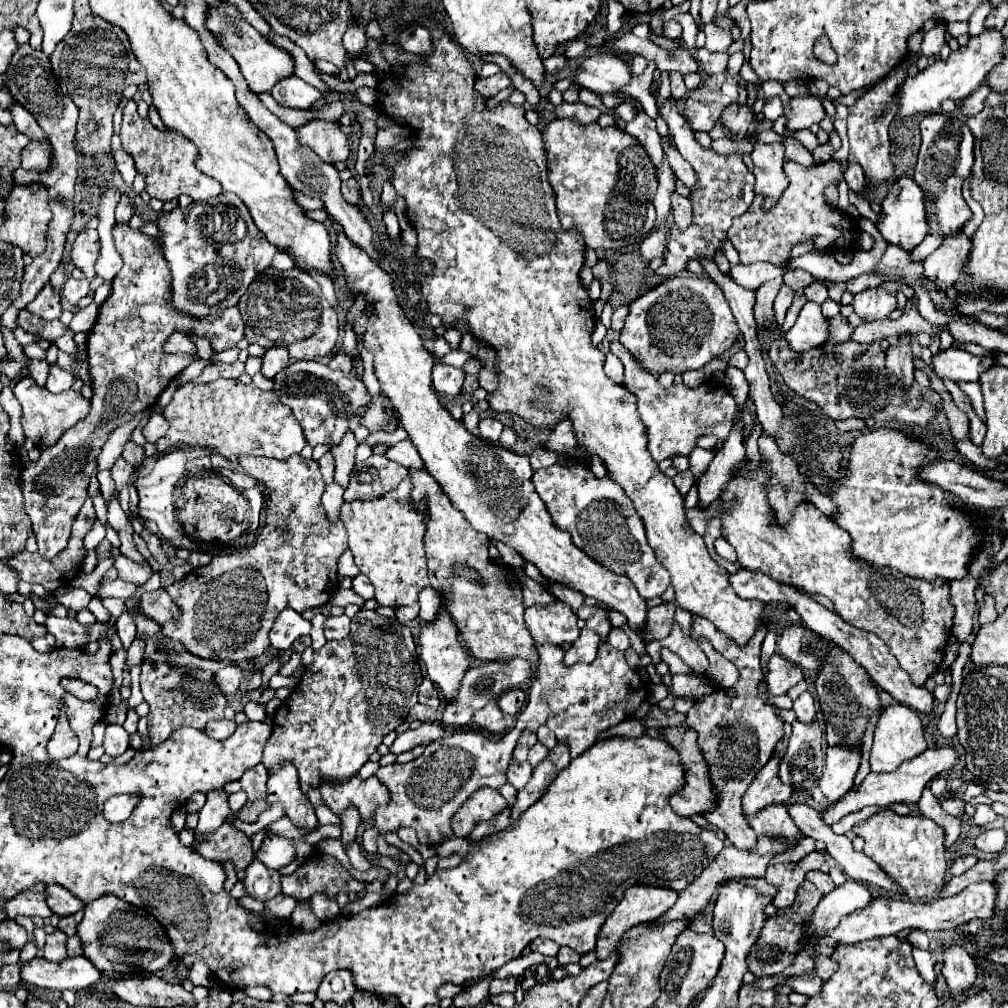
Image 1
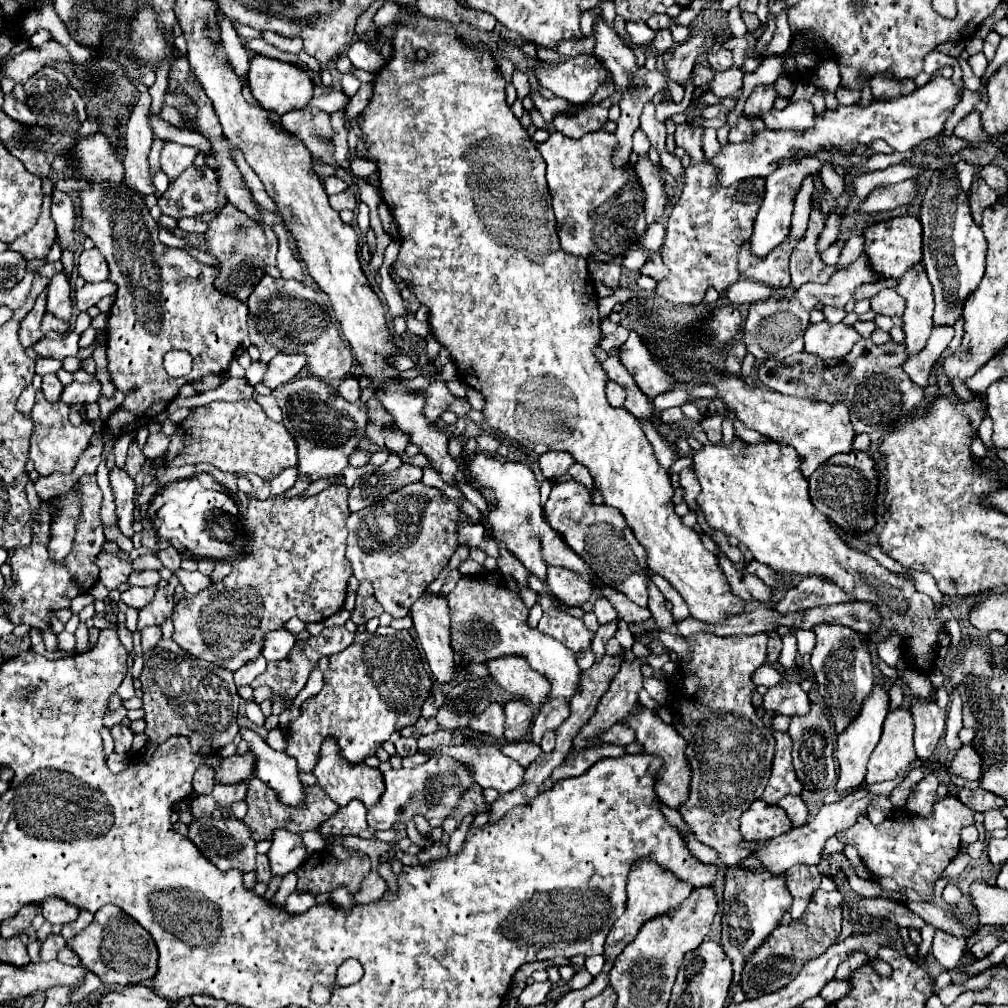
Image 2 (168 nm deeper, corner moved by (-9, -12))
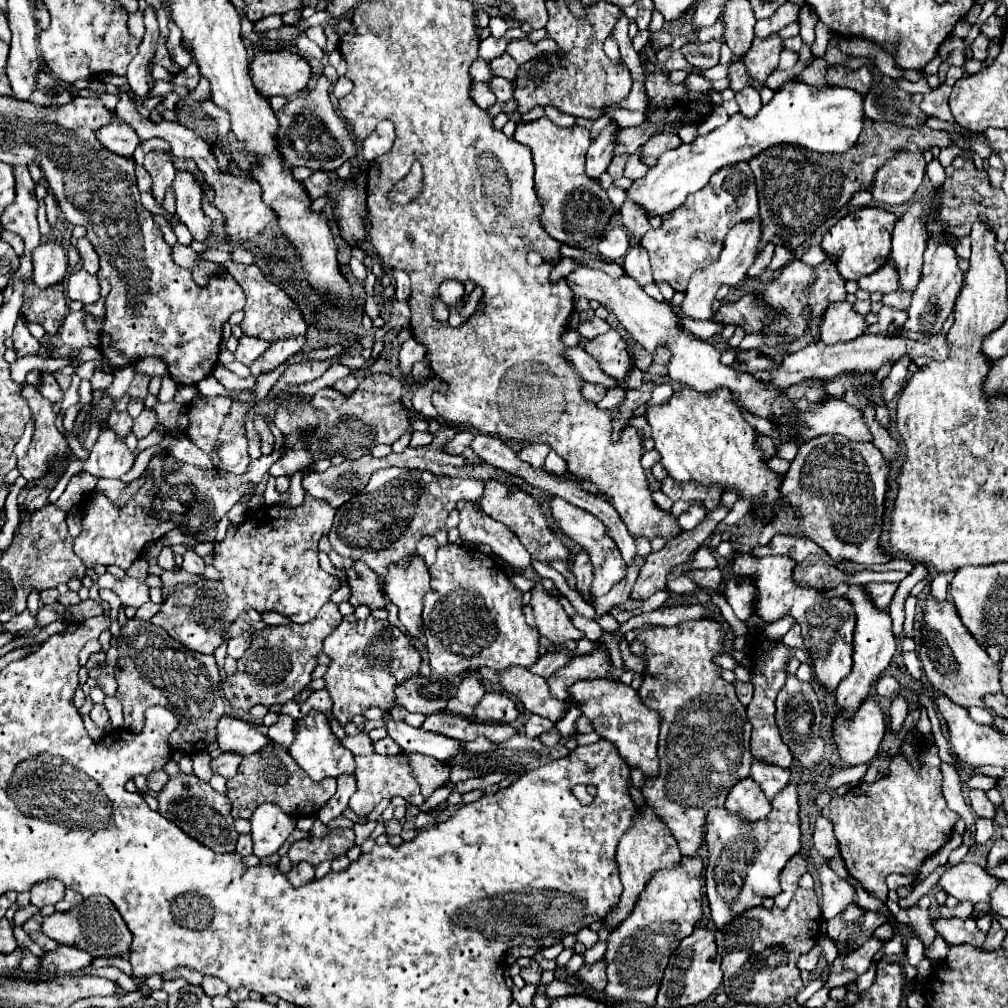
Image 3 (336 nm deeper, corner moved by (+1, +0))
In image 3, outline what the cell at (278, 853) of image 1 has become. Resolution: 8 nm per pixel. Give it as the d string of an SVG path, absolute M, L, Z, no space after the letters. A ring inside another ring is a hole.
M259 804L251 816L253 854L265 858L281 848L281 844L295 830L297 818L281 812L277 804Z

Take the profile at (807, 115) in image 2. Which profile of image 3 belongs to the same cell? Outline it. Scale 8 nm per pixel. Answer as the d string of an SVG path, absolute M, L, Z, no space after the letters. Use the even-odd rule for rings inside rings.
M743 88L741 92L735 94L735 100L739 104L739 112L745 116L745 118L753 118L759 110L761 110L761 98L759 98L759 92L755 88Z

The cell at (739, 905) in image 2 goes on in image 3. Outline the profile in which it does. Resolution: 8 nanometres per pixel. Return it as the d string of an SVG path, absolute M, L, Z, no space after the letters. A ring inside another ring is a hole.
M787 784L773 800L769 816L749 822L741 820L741 816L733 816L727 808L711 808L709 816L705 818L705 844L709 850L709 866L705 870L705 894L709 898L711 916L715 926L721 928L747 908L753 908L763 902L765 896L775 896L779 888L779 874L781 868L793 858L801 848L801 830L799 830L799 804L797 804L797 790L795 784Z

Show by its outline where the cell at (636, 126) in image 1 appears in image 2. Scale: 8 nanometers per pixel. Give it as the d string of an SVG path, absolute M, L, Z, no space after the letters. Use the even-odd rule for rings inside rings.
M639 156L635 164L635 172L643 184L645 190L645 218L647 224L653 224L663 218L665 206L667 206L667 192L665 192L665 180L663 172L667 172L661 164L655 164L649 160L649 156Z

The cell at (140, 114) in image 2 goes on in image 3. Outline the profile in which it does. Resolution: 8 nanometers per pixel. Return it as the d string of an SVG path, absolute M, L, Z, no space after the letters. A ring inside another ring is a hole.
M135 166L135 174L137 174L137 186L141 192L153 192L151 190L151 176L143 166Z

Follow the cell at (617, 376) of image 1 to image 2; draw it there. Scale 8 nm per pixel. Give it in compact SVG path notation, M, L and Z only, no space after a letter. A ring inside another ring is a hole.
M609 382L607 384L607 398L609 398L609 404L611 406L621 406L623 400L625 400L625 392L621 386L617 386L615 382Z

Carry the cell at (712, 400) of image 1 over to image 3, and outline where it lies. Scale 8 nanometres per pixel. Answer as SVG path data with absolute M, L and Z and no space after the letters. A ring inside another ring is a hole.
M581 346L575 348L567 348L565 350L565 360L569 364L573 364L573 368L577 370L577 374L585 380L585 382L593 382L593 384L601 384L605 388L613 388L615 380L609 378L605 372L601 372L597 360L593 356L589 356Z

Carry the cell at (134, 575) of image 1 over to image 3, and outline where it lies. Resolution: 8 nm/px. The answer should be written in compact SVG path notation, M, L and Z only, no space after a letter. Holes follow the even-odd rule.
M103 574L99 580L97 580L97 586L99 588L109 588L109 590L113 590L119 598L121 598L121 602L125 604L125 606L133 606L133 608L139 608L139 606L143 606L145 602L149 602L149 586L147 584L143 584L143 582L139 582L139 580L135 580L135 578L129 578L129 576L125 576L125 578L113 578L111 574Z

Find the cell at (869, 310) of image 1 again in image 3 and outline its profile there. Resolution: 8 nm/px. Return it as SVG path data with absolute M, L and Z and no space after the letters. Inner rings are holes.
M885 264L877 272L863 276L859 280L859 288L867 292L883 292L883 294L895 292L897 290L897 270L893 268L893 264Z

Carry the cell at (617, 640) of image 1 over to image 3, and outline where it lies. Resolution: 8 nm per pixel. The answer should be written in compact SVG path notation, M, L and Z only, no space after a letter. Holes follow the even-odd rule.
M575 614L575 616L571 616L571 620L573 620L573 624L581 630L581 632L585 632L585 636L589 638L589 640L597 640L601 634L603 634L603 630L601 630L601 626L595 622L595 620L589 620L589 618L585 618L585 616L581 616L581 614Z

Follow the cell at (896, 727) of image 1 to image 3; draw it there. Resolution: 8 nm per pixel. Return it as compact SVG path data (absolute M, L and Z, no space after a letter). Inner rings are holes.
M863 700L853 718L837 714L833 722L833 740L847 766L865 764L875 758L885 736L885 718L887 714L873 700Z

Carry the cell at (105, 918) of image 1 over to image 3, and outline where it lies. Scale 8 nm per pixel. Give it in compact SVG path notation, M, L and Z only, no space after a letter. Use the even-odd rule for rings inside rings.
M105 896L85 898L81 902L81 906L73 908L69 912L53 912L51 916L43 918L41 932L59 944L69 944L69 946L77 944L77 948L89 952L93 958L97 958L97 956L103 956L103 958L127 956L131 938L133 938L123 922L123 918L119 916L117 908Z

